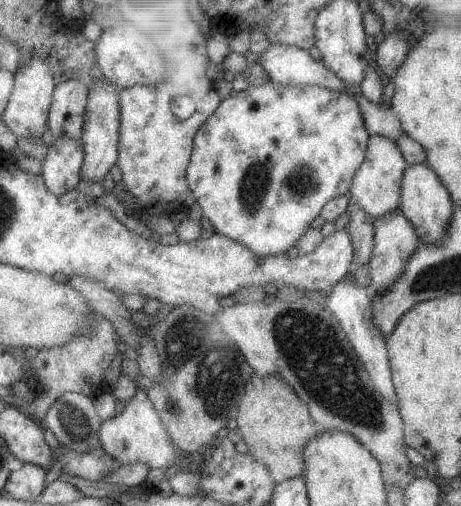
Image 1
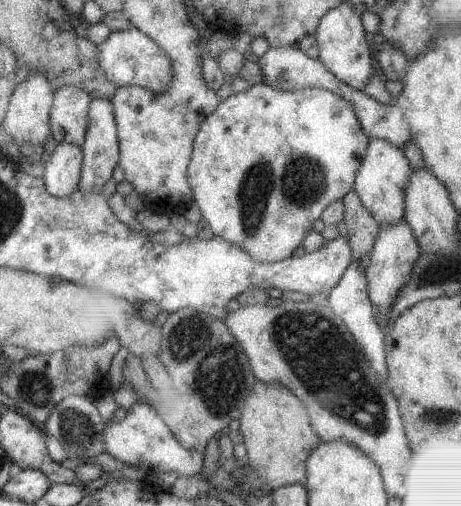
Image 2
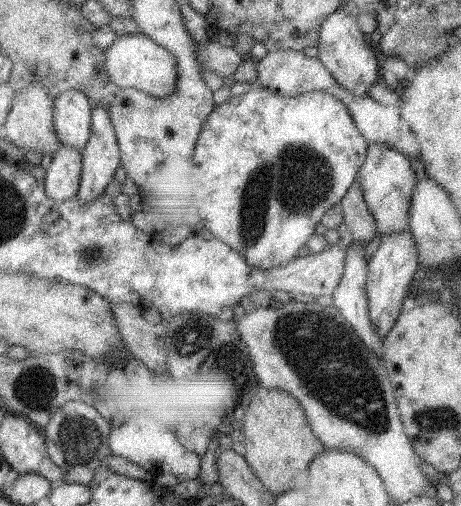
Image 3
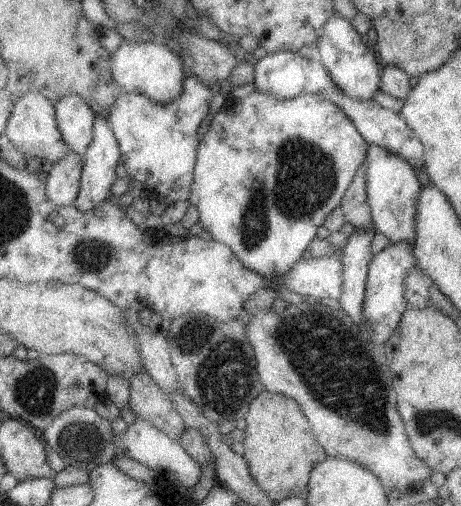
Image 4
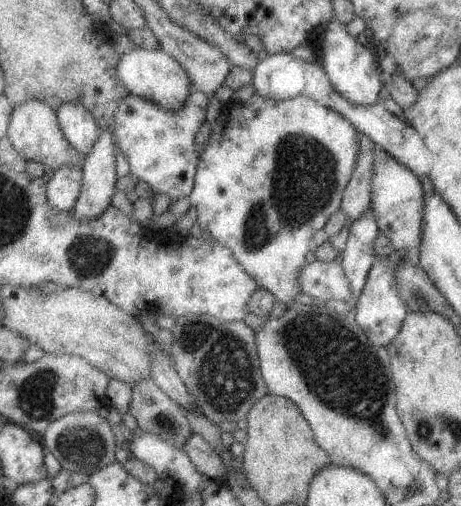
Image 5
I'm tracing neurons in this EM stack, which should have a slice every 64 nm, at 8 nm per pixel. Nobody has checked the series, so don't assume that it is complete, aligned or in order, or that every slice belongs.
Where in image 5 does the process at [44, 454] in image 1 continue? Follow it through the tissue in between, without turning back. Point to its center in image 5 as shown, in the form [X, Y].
[21, 458]

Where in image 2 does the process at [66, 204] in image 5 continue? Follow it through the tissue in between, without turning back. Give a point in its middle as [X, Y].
[63, 170]

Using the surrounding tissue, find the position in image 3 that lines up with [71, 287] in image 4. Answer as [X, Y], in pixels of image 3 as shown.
[71, 287]

